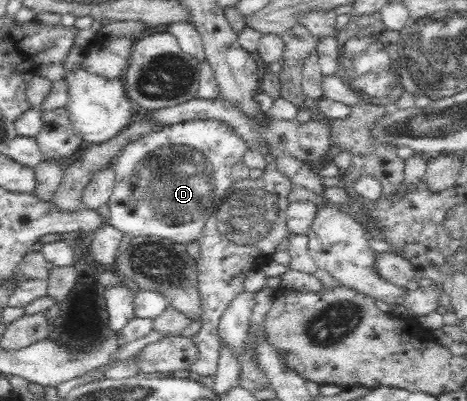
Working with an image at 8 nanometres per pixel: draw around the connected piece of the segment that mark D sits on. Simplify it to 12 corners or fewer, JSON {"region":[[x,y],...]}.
{"region":[[218,120],[129,143],[111,225],[196,240],[247,143]]}

